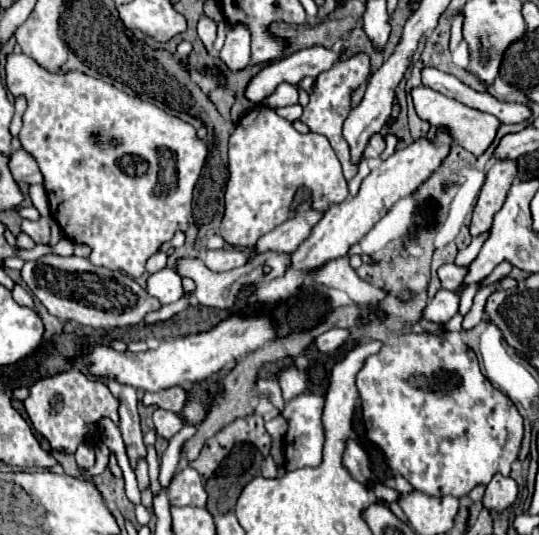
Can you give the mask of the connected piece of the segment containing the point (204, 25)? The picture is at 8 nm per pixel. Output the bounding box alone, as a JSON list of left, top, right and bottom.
[198,16,218,52]

